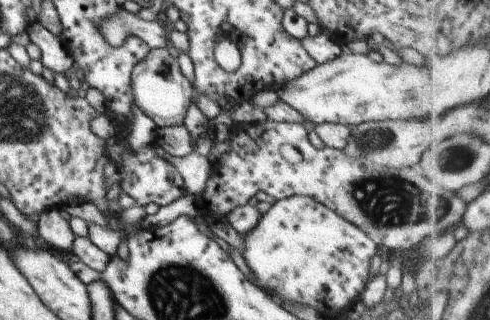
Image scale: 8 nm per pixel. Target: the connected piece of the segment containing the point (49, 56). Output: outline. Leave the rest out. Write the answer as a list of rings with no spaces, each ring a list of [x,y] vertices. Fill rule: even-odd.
[[[36,21],[26,25],[25,32],[30,43],[40,49],[41,57],[39,60],[42,67],[54,74],[65,74],[69,70],[73,61],[63,46],[60,36],[53,35]]]

